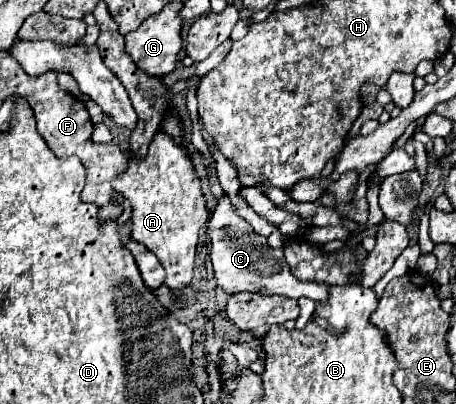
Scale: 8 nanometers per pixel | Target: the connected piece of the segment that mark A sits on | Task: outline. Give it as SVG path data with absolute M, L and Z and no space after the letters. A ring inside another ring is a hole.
M160 129L160 131L156 131L156 135L152 139L146 157L138 157L128 151L128 169L124 173L120 173L112 185L120 195L124 195L132 203L132 239L142 243L144 247L148 247L160 259L162 267L166 269L164 283L172 291L180 291L182 287L186 287L190 283L192 271L194 271L198 233L206 225L206 219L208 219L204 195L200 189L200 175L194 169L192 157L186 153L186 149L180 143L176 143L176 139L172 135L168 135L166 131Z

